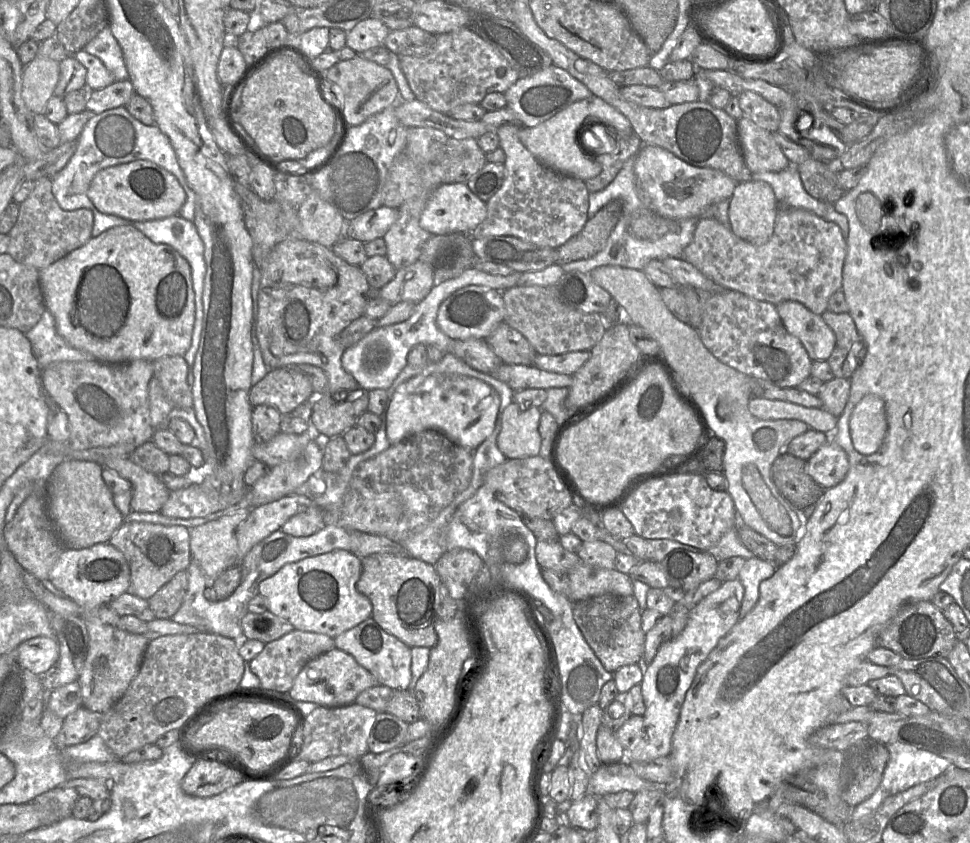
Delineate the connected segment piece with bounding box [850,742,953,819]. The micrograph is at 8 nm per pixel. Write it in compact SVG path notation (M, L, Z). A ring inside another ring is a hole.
M893 742L884 745L890 754L890 758L884 770L882 781L872 796L852 808L850 819L861 818L874 813L887 797L938 778L953 767L949 760L905 743Z

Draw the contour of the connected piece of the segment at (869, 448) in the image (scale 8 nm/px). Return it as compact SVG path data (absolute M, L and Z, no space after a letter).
M874 394L864 396L855 406L849 426L856 450L865 455L875 453L883 444L888 429L883 399Z

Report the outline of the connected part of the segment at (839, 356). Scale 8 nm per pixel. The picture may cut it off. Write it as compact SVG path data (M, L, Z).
M826 310L821 317L836 337L834 350L827 360L833 375L837 378L851 379L865 356L865 342L849 313Z

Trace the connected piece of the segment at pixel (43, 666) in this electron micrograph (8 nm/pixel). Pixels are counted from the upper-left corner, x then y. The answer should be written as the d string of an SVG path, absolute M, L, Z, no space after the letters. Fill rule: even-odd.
M38 636L17 647L19 663L36 675L46 674L58 661L59 646L55 639Z

